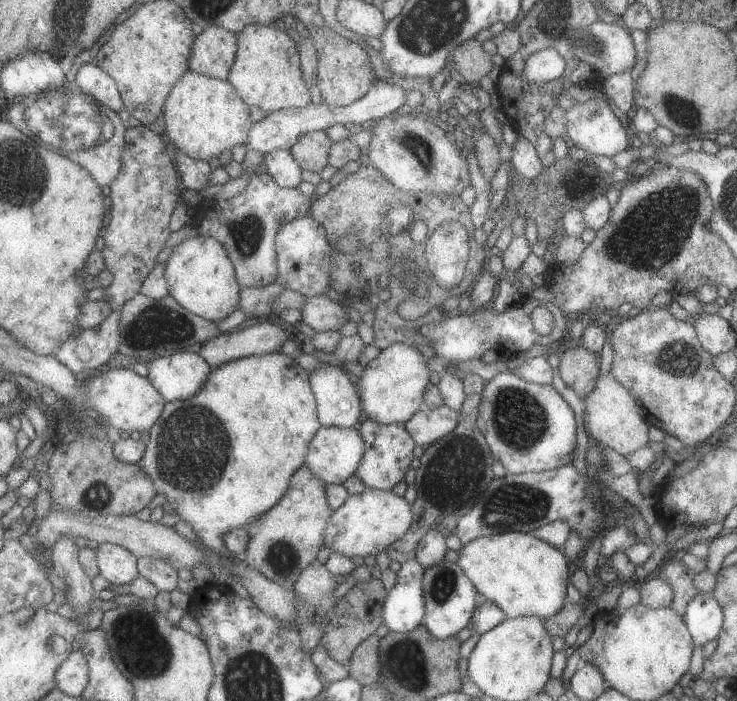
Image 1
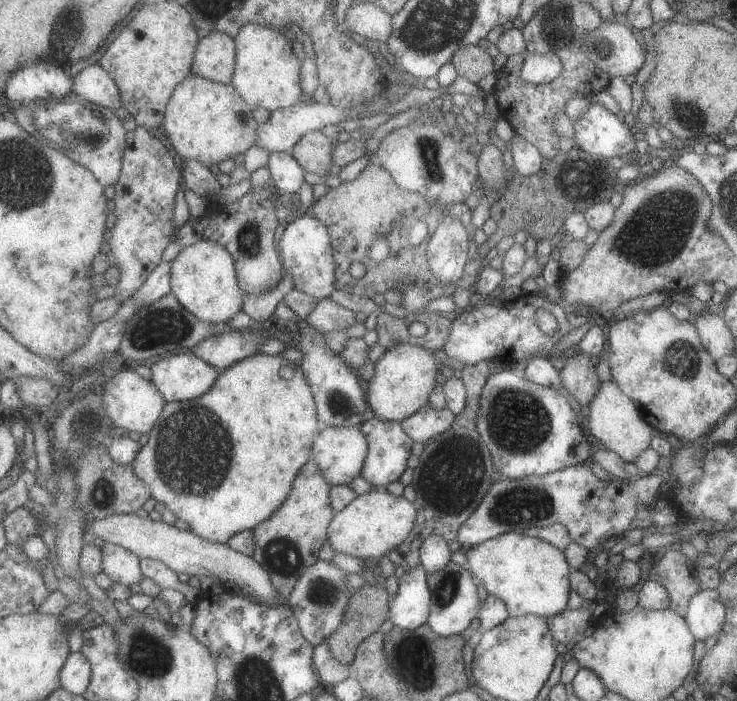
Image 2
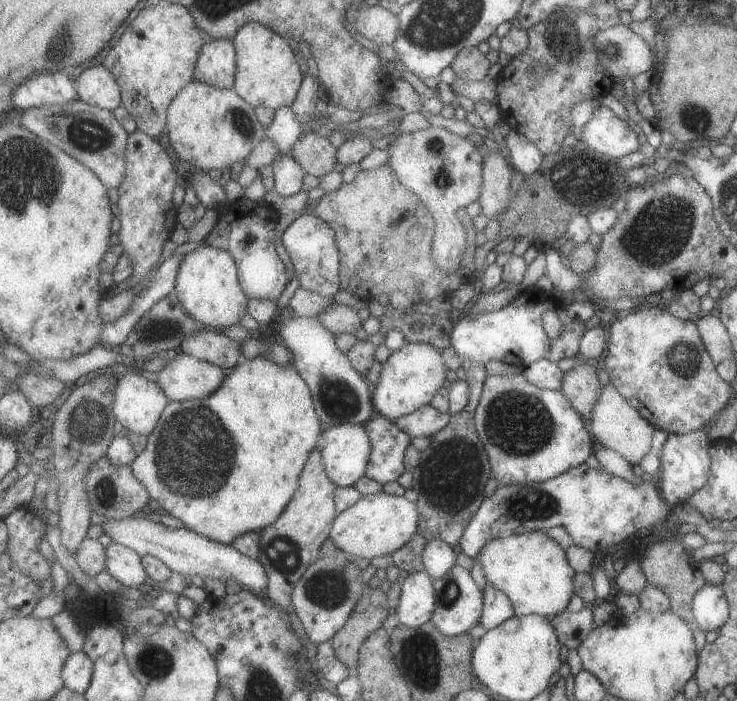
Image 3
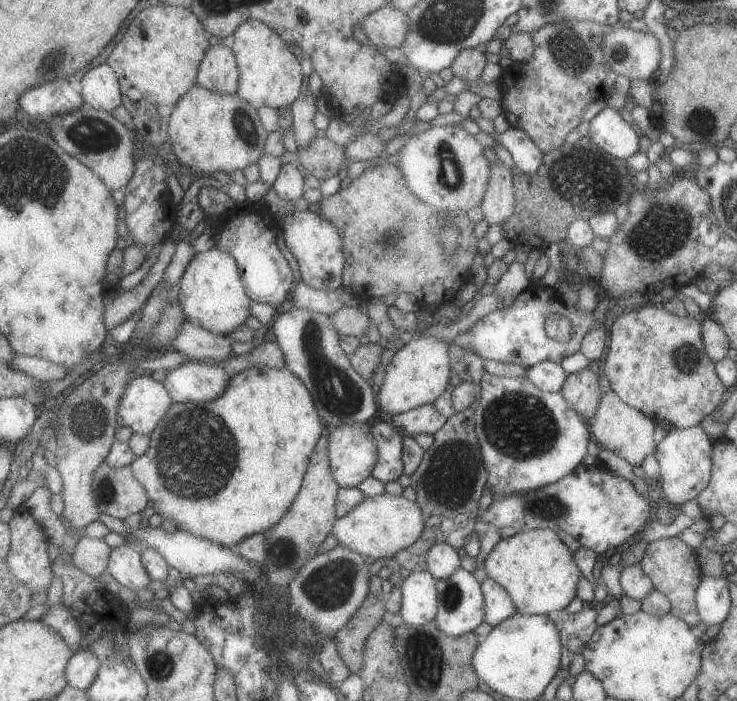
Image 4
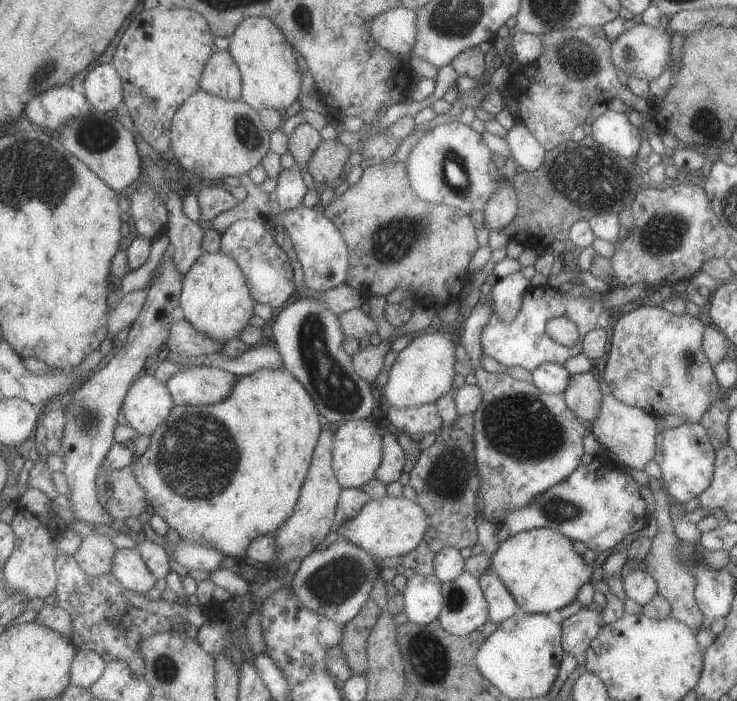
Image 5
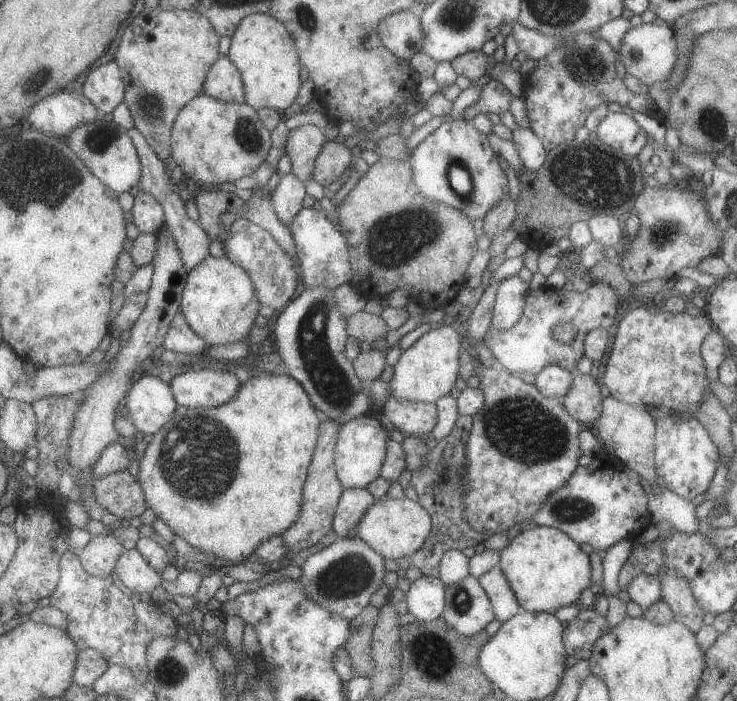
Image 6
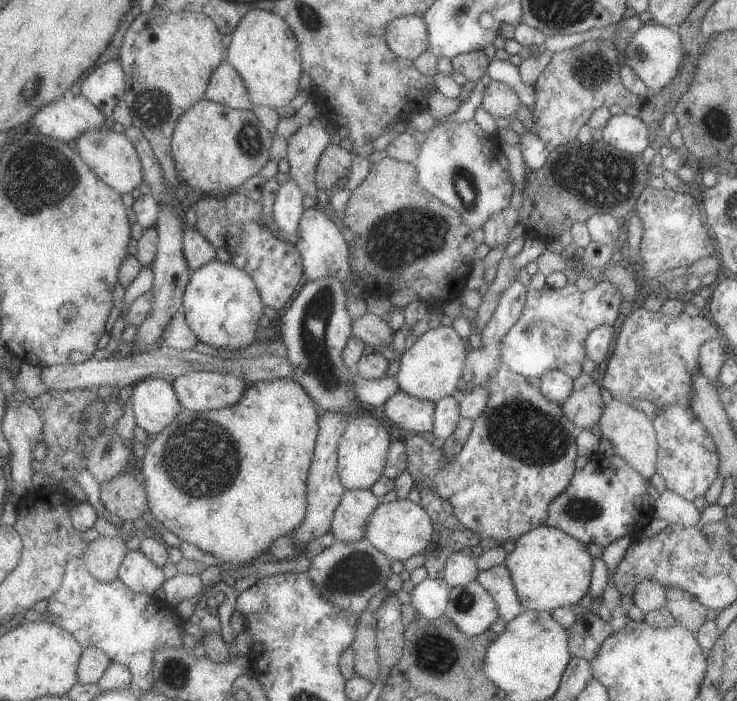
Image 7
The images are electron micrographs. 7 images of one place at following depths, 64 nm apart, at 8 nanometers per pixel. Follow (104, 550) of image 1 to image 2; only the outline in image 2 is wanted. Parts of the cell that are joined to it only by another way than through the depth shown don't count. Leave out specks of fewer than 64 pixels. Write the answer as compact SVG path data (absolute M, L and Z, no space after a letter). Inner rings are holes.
M105 543L104 572L115 583L127 587L141 584L145 574L142 569L142 559L132 550L115 543Z

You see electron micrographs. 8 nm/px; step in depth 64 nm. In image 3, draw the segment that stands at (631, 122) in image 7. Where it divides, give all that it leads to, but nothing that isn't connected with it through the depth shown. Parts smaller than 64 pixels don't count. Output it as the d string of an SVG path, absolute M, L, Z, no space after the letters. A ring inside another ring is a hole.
M603 106L596 108L591 118L577 129L578 140L599 154L616 160L639 150L637 132L631 123L620 120Z

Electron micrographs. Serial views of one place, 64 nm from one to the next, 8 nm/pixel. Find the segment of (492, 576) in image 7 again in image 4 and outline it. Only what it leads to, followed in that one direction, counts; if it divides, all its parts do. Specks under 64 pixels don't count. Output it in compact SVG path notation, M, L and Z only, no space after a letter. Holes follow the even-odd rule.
M486 577L482 581L482 590L485 598L485 612L483 614L485 624L495 627L499 622L516 614L509 594L499 584L495 584L491 578Z

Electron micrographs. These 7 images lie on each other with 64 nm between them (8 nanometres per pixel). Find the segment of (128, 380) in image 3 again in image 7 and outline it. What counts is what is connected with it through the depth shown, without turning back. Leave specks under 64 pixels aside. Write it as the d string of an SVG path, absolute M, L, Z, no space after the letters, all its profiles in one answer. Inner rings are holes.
M164 379L136 383L131 401L135 423L148 434L163 432L184 410L174 384Z

